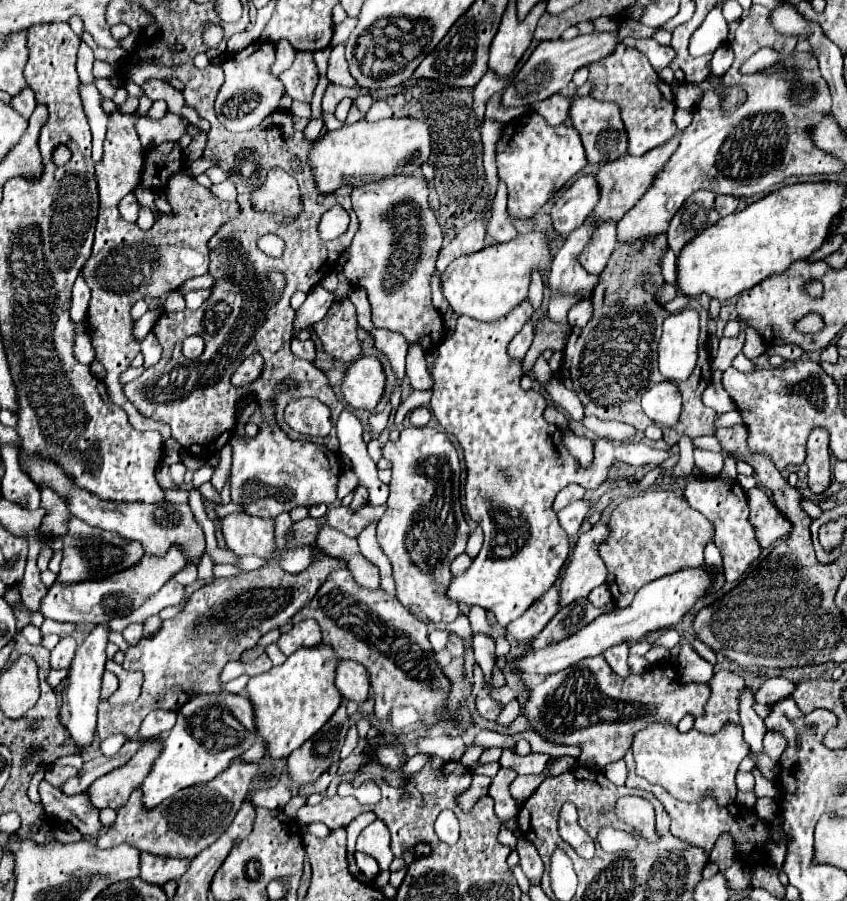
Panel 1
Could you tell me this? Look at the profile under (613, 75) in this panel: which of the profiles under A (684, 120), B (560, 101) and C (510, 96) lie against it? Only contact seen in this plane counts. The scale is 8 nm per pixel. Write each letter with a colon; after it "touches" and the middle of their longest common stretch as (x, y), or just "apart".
A: touches (673, 118)
B: apart
C: touches (604, 56)

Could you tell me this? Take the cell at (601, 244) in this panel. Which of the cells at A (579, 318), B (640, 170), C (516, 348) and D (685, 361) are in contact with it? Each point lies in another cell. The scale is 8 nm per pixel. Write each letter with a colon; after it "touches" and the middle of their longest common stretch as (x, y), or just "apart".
A: apart
B: touches (609, 218)
C: apart
D: apart

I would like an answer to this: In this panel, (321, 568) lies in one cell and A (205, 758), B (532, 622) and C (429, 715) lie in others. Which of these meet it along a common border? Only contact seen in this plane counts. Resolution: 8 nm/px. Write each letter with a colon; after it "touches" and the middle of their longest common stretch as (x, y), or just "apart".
A: touches (196, 694)
B: apart
C: touches (316, 592)

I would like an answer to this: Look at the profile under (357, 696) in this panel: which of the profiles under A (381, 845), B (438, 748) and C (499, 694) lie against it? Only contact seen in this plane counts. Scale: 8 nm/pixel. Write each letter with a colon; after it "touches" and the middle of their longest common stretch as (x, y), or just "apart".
A: apart
B: apart
C: apart

